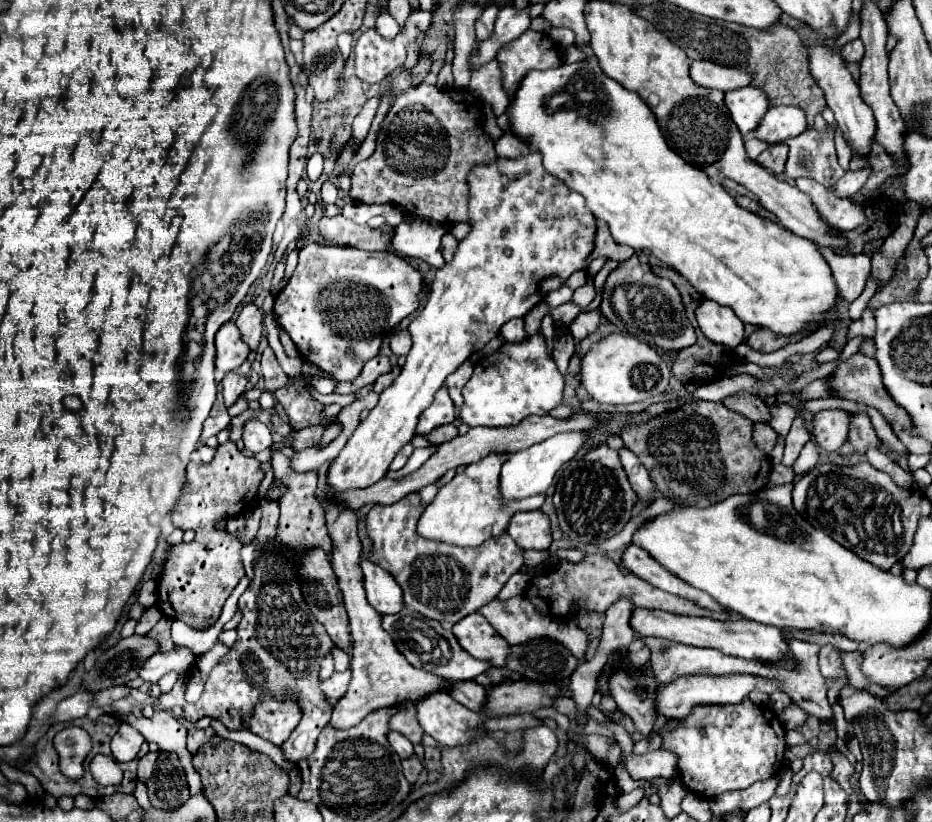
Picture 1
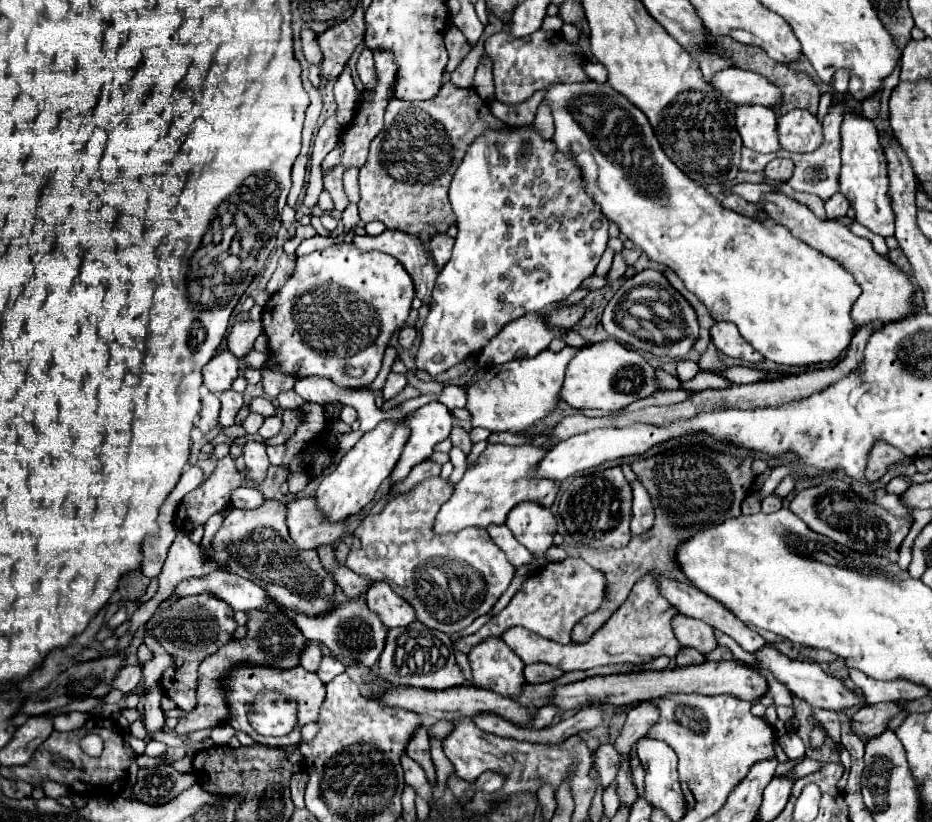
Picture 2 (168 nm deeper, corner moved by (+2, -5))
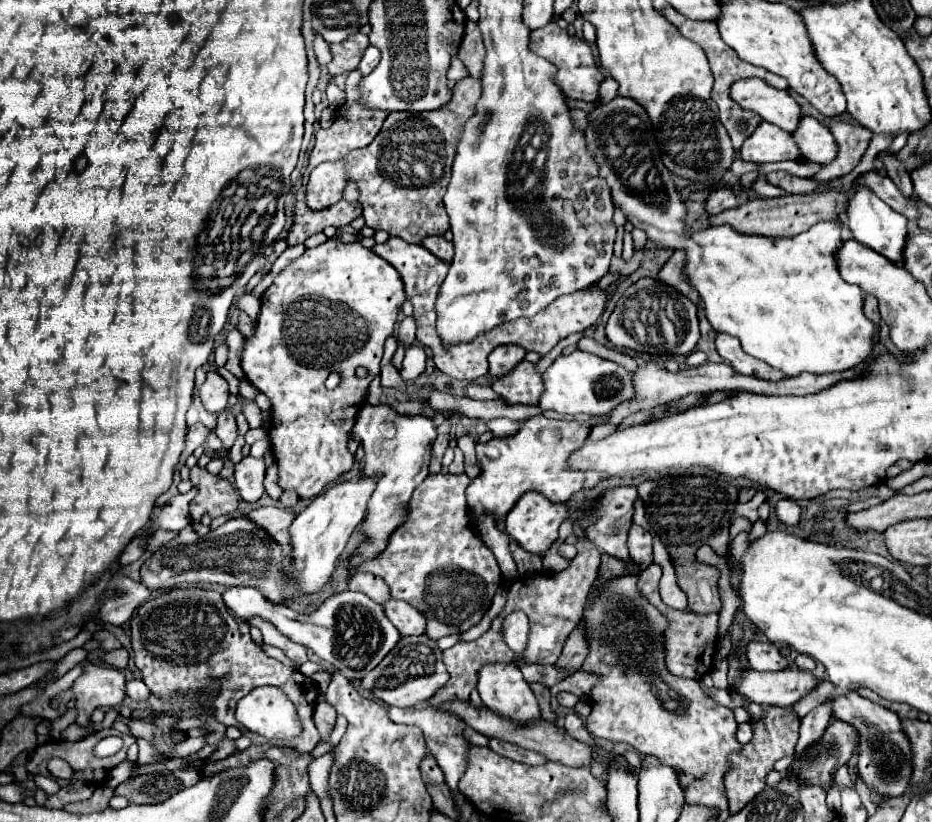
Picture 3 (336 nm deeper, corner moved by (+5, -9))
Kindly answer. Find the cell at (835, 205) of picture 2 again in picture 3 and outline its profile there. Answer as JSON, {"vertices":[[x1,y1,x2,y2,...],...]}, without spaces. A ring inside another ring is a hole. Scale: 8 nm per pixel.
{"vertices":[[617,96,615,100,603,104,599,102,587,114,585,128,587,150,599,164,599,176,611,188,611,200,619,208,633,228,647,234,647,240,657,248,683,250,685,266,683,272,687,282,699,292,705,302,705,316,717,332,727,332,741,340,747,354,767,362,769,366,781,370,787,376,799,376,801,372,827,374,843,372,861,364,869,358,871,336,875,326,863,314,863,292,859,286,847,284,835,264,835,248,839,248,841,226,839,218,817,222,807,232,793,238,769,238,755,234,735,232,733,226,709,226,703,230,687,228,687,208,679,188,673,182,673,174,663,166,659,148,655,144,651,120,647,112,631,98]]}

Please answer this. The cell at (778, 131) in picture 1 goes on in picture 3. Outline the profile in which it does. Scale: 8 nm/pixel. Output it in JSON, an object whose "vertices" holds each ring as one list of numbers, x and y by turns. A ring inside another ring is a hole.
{"vertices":[[803,116,791,136,805,160,827,164,835,158,835,138,831,136,829,128,813,116]]}

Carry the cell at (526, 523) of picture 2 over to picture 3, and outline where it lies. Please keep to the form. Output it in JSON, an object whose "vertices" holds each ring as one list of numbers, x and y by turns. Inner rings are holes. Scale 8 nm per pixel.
{"vertices":[[537,492,523,494,505,518,505,532,527,552,543,554,567,518,565,504,553,504]]}

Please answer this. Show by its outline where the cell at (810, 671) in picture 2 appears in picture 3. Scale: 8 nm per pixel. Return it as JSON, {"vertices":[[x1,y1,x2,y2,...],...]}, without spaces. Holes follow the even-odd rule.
{"vertices":[[843,694,831,700,831,710,837,720,843,720,859,732,859,774,865,784,879,794,901,796,909,788,911,778,911,748,907,744,907,736,903,736,901,720,895,712,861,698,859,694]]}

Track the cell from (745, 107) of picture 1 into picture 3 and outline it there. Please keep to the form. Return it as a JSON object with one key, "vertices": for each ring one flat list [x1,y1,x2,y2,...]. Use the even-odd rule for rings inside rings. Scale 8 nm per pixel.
{"vertices":[[761,120,755,132,745,138,739,156,749,162,779,162,779,160,795,160,799,150,791,140,791,134,779,130,775,124]]}

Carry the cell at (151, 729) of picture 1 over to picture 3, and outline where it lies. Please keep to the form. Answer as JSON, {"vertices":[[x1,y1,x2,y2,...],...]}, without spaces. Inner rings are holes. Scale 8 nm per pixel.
{"vertices":[[129,680,129,682,127,682,127,696,129,696,131,700,141,702,141,700,149,700,151,692,149,692,149,688,143,684,143,680]]}

